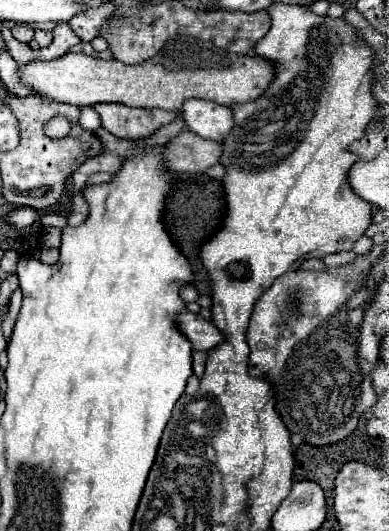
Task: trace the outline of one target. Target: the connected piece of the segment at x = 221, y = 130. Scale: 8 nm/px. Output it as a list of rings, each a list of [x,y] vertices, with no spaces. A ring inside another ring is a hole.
[[[190,98],[182,106],[182,118],[188,130],[196,132],[206,140],[222,142],[222,138],[232,130],[232,110],[228,106],[220,106],[210,100]]]

